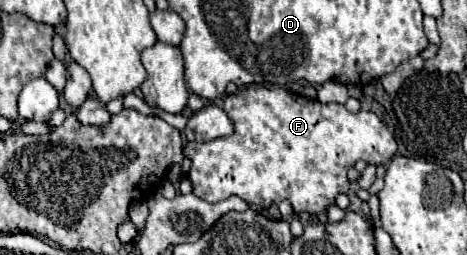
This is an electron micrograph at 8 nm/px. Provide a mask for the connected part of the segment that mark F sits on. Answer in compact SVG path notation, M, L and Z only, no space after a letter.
M246 87L234 95L226 95L224 111L234 123L232 135L208 143L188 143L184 147L184 155L192 159L192 169L188 173L192 191L208 203L238 195L246 203L270 207L270 203L290 199L296 213L310 211L320 215L326 213L338 193L348 193L350 183L346 173L358 159L384 165L396 153L396 141L376 113L366 109L350 113L340 103L320 103L318 99L308 99L282 87Z

